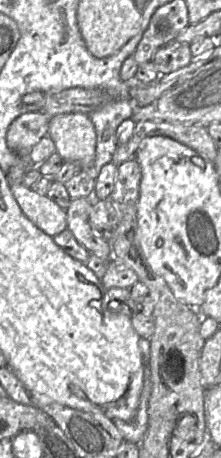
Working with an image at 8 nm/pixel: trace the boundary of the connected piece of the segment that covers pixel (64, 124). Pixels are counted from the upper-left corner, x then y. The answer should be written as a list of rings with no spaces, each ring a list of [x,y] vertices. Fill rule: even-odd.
[[[65,113],[51,117],[48,136],[54,142],[56,152],[64,161],[75,162],[82,169],[90,170],[95,159],[96,132],[88,114]]]

